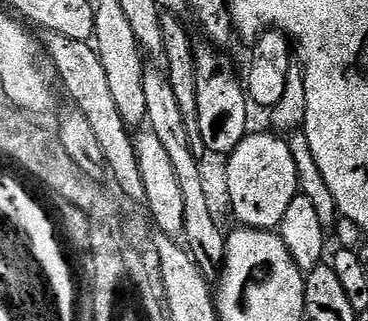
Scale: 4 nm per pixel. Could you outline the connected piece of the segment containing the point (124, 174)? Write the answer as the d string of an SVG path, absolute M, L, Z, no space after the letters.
M43 29L38 37L47 57L49 60L51 58L65 90L73 99L71 100L73 105L78 107L91 123L92 130L95 131L96 138L99 139L100 148L104 151L107 169L112 172L116 180L115 187L126 200L128 198L139 206L145 205L147 194L143 178L140 176L138 155L135 154L133 137L123 122L118 108L116 108L106 71L104 71L104 66L102 66L95 47L89 41L68 38L67 35L56 34L55 31L46 29Z

